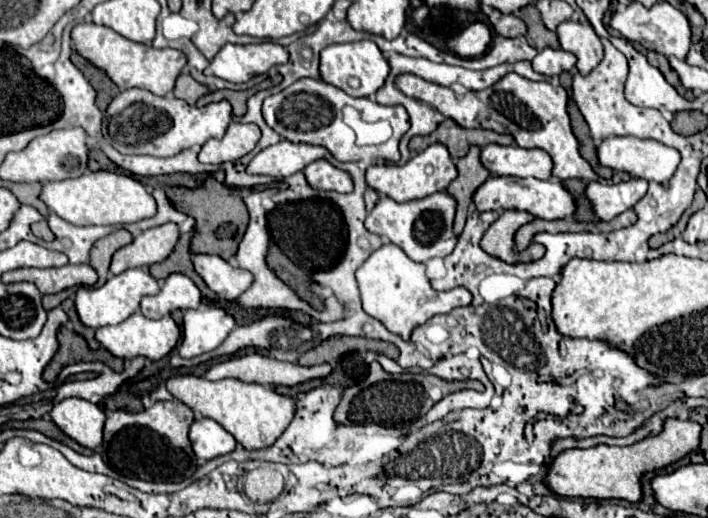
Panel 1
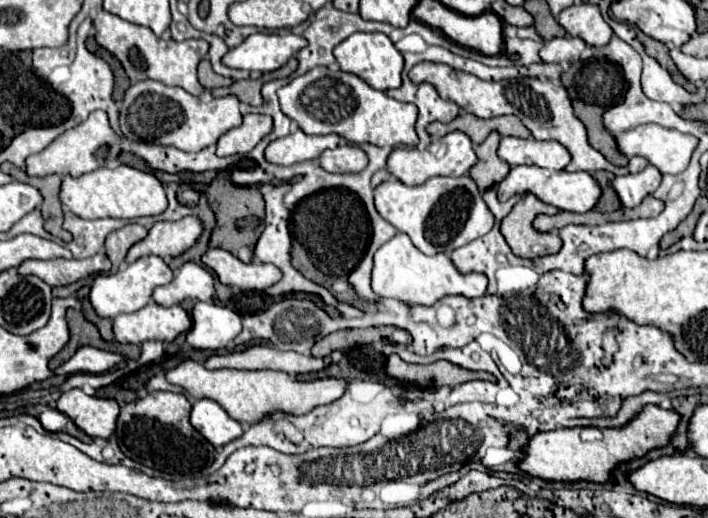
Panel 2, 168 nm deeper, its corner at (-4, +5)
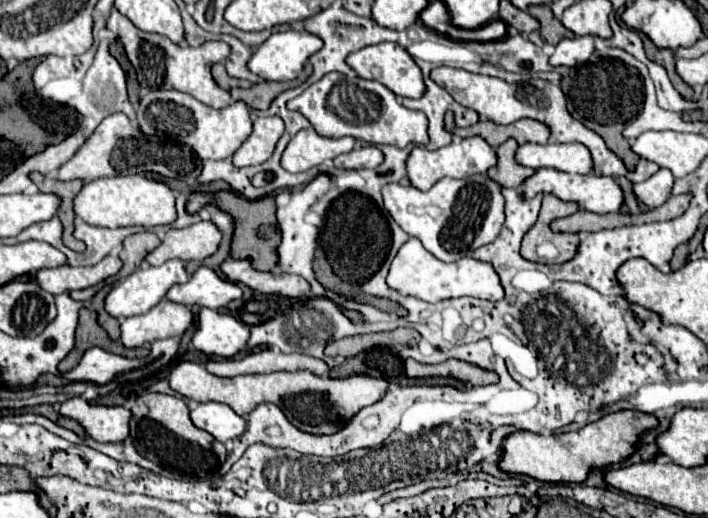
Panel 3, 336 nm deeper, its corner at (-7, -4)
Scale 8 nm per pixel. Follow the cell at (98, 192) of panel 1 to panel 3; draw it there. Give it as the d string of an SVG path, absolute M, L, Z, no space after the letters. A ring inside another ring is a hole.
M115 175L95 179L83 185L77 193L75 201L75 215L81 217L89 225L97 227L155 227L155 225L169 225L175 221L175 195L173 191L159 181L147 179L143 175Z

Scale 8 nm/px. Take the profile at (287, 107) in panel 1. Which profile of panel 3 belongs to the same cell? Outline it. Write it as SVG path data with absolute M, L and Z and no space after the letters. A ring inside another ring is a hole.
M327 73L323 79L307 87L301 95L287 101L291 111L301 113L313 129L329 139L351 135L371 145L395 145L405 149L409 143L427 145L427 117L423 111L405 109L397 97L381 83L341 73Z

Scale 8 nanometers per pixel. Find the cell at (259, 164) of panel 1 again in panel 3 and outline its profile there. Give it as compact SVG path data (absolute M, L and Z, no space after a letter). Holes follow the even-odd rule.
M315 129L299 131L281 155L281 167L289 173L301 173L315 165L321 165L325 159L335 159L337 155L349 153L355 147L353 137L327 139L315 133Z

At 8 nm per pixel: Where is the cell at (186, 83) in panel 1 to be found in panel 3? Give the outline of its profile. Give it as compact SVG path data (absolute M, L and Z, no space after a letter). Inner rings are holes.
M223 63L213 65L213 67L211 67L211 73L213 73L215 83L217 83L221 89L225 89L225 91L229 91L229 89L233 89L233 87L249 87L249 85L251 85L249 81L241 81L241 79L229 77L227 71L225 71L225 67L223 67Z

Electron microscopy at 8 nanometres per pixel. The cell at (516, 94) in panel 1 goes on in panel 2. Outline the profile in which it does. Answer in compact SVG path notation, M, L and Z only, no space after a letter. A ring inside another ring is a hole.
M420 62L410 70L410 80L420 84L420 82L430 82L438 88L438 94L446 100L456 102L460 108L466 112L472 112L474 116L480 118L494 118L494 116L504 116L504 114L514 114L518 116L532 132L536 140L558 140L568 148L572 154L572 162L568 164L568 172L576 170L586 170L586 172L596 172L596 170L610 170L616 176L620 174L630 174L636 170L642 170L646 166L644 158L632 158L628 166L618 168L610 164L598 150L594 150L588 142L586 126L576 118L568 92L564 86L556 86L548 80L538 80L538 78L516 78L516 80L500 80L500 82L486 82L476 78L474 74L454 70L448 64L436 64L436 62Z

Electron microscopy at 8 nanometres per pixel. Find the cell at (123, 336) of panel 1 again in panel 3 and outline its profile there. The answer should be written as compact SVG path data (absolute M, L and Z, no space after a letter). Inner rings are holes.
M161 299L151 311L127 317L121 323L121 343L125 347L141 347L159 339L181 337L193 329L191 309L169 299Z

